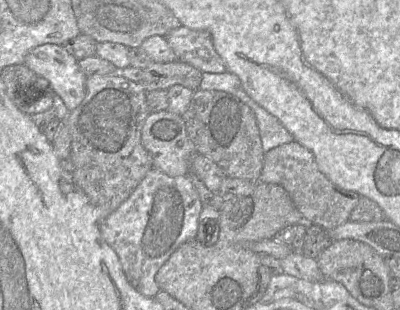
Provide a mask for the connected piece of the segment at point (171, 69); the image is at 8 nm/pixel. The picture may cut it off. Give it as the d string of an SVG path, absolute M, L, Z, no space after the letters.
M178 59L168 63L152 62L143 69L141 84L146 92L166 89L173 85L182 85L192 91L200 89L202 72L194 66L179 61Z

